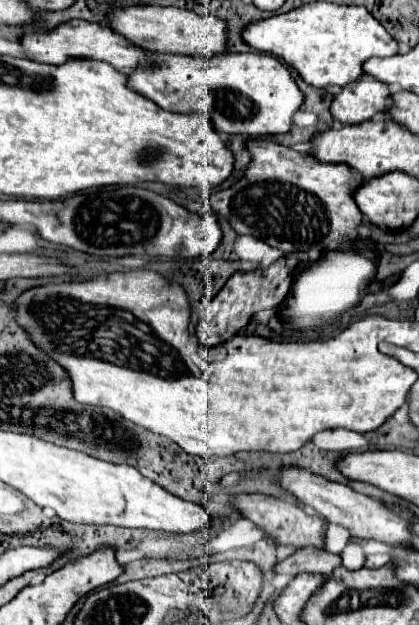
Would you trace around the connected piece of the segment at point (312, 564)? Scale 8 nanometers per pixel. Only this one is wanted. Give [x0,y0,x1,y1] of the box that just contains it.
[275,546,341,574]

